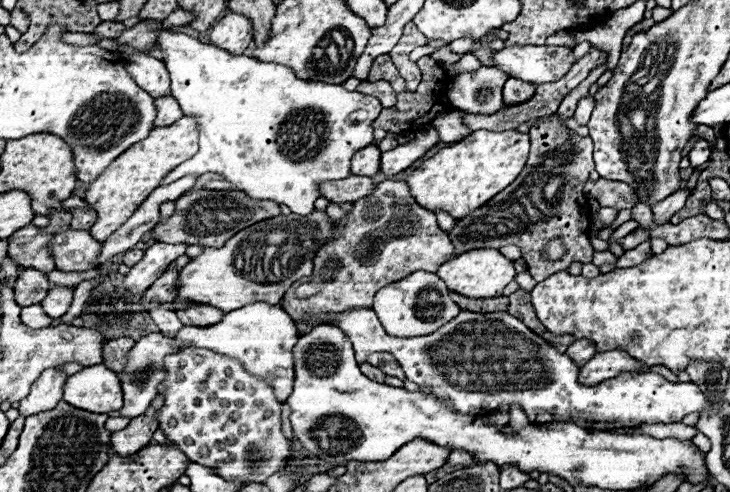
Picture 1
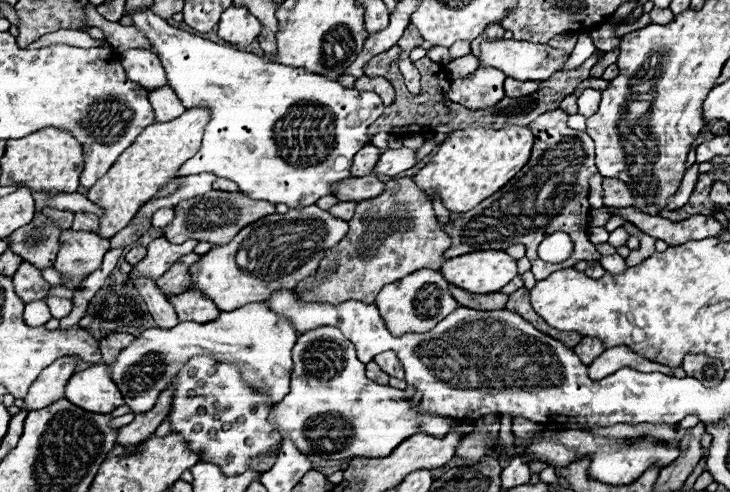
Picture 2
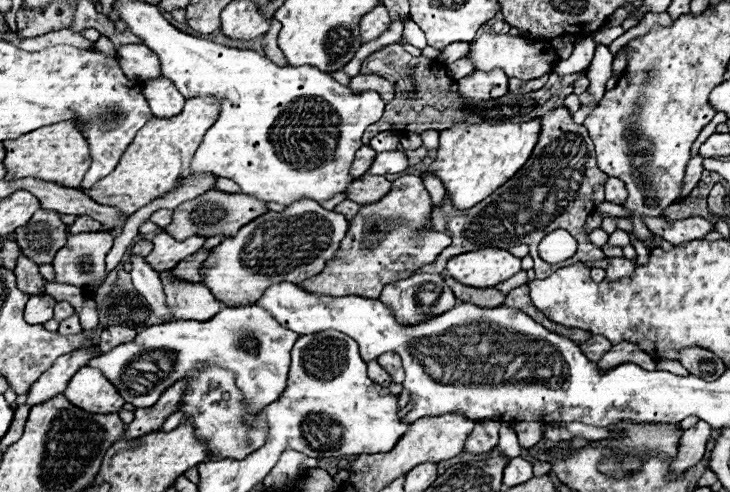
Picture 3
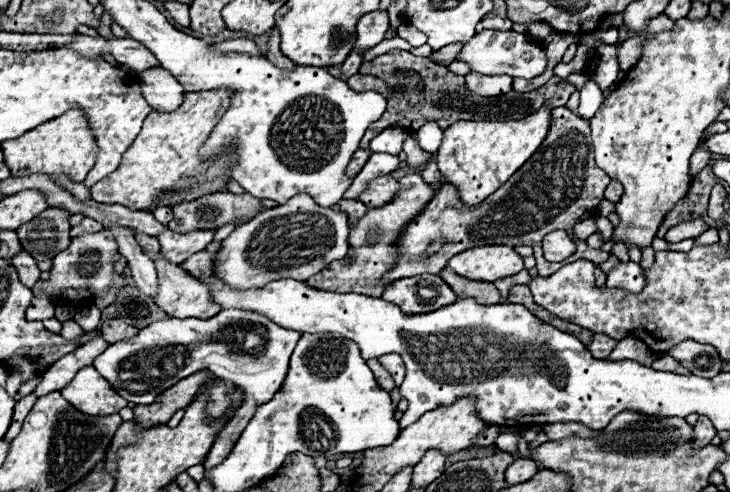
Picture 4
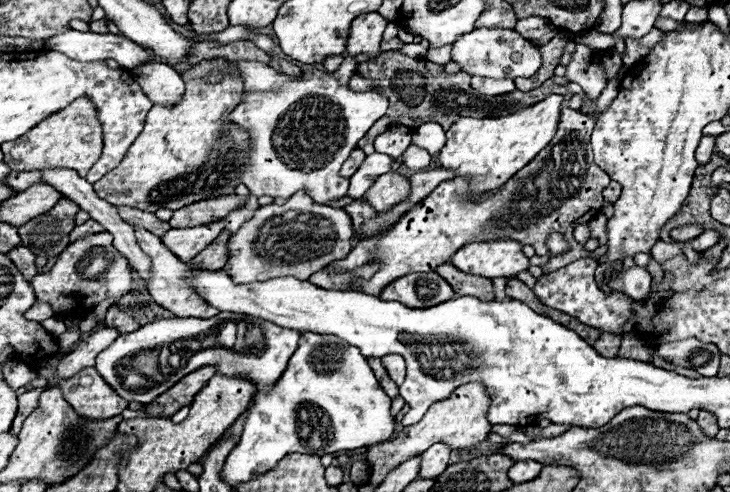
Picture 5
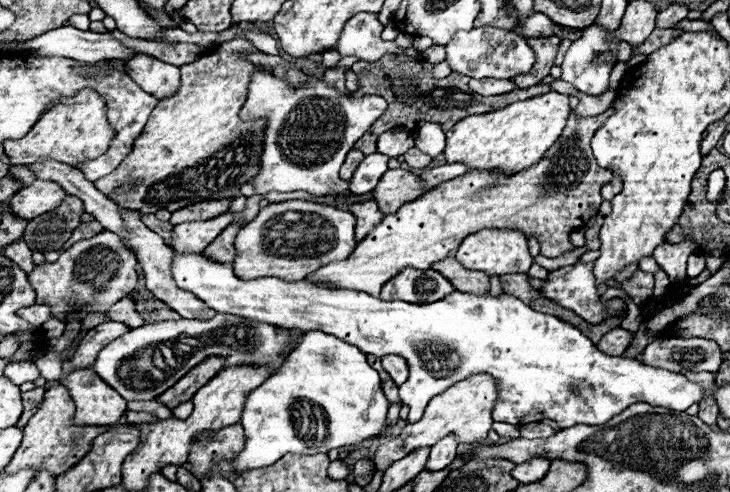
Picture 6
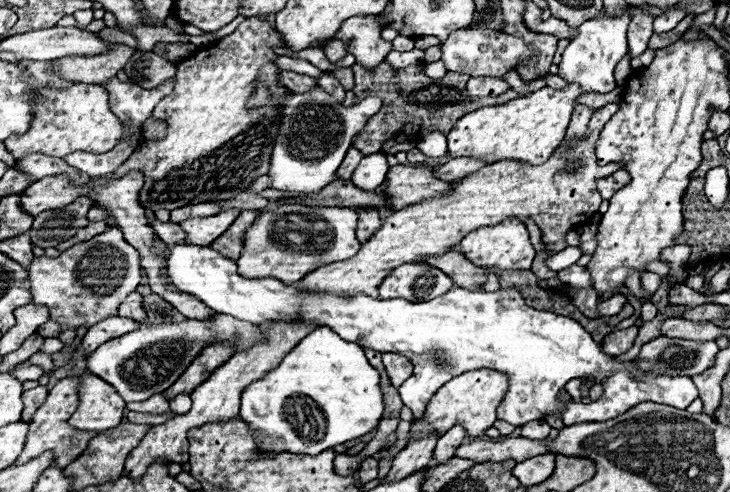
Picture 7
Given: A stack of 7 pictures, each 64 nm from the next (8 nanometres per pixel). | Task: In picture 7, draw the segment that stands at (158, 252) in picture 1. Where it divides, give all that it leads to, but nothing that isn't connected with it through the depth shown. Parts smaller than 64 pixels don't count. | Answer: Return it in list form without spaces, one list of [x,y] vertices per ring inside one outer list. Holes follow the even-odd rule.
[[[226,210],[220,212],[216,216],[208,216],[208,218],[190,218],[180,222],[182,230],[186,232],[184,244],[194,244],[194,246],[208,246],[210,242],[214,242],[220,234],[224,234],[224,230],[228,230],[228,226],[238,218],[238,210]]]

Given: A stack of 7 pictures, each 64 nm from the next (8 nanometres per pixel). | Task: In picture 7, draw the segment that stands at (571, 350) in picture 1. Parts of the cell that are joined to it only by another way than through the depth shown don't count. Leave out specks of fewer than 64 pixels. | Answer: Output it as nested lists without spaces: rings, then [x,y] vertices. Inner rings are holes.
[[[638,326],[610,332],[610,334],[604,338],[604,342],[602,342],[602,350],[604,350],[606,354],[610,354],[610,356],[620,356],[620,354],[624,354],[626,350],[632,348],[634,338],[636,338],[636,332],[638,332]]]

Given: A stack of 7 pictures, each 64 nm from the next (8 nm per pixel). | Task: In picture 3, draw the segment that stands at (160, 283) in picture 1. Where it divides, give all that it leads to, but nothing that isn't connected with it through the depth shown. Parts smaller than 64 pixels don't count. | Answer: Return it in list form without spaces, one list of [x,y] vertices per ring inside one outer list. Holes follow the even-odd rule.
[[[198,250],[196,254],[192,254],[190,258],[184,258],[182,262],[178,262],[174,268],[172,268],[172,278],[176,280],[182,280],[182,282],[200,282],[200,266],[202,262],[206,260],[208,252],[204,250]]]

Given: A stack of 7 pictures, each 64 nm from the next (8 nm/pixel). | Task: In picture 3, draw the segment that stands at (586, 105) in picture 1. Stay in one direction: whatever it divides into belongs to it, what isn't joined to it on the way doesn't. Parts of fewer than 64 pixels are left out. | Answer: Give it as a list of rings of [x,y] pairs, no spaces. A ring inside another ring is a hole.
[[[596,46],[596,54],[590,62],[590,68],[588,68],[588,78],[590,78],[590,86],[588,86],[588,92],[596,98],[596,102],[604,96],[606,88],[604,84],[608,82],[610,74],[612,74],[612,54],[608,50],[608,46]]]

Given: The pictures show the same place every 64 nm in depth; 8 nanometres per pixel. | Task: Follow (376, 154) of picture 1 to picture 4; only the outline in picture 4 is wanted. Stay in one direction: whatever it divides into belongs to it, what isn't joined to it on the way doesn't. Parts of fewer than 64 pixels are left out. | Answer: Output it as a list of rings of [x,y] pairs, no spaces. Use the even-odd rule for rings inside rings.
[[[358,150],[354,156],[352,156],[352,162],[348,164],[348,168],[346,168],[346,174],[350,176],[350,178],[354,178],[362,168],[364,168],[364,164],[368,162],[368,158],[370,158],[370,154],[372,154],[372,150]]]

